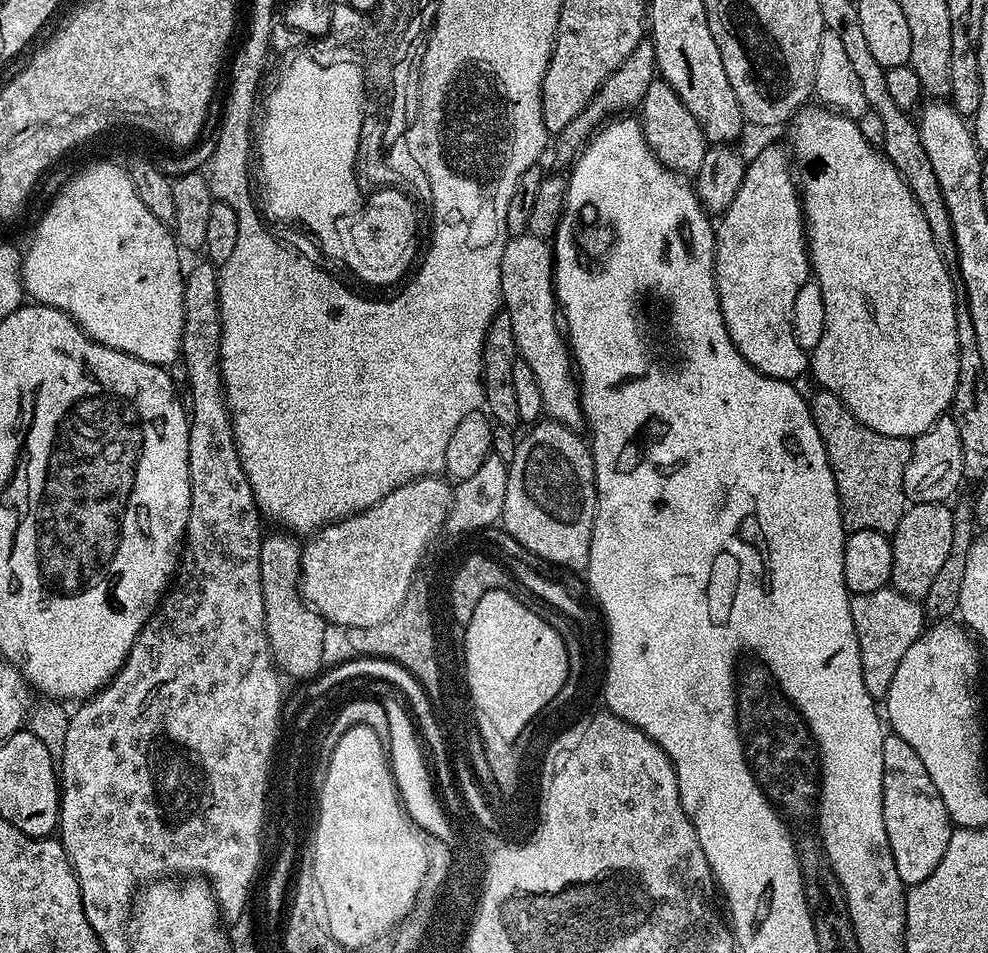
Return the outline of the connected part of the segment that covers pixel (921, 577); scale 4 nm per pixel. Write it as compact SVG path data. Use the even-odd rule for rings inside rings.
M941 502L939 504L912 504L905 507L904 517L890 534L894 554L891 587L897 588L911 600L920 600L926 594L926 590L930 590L930 585L938 575L938 569L946 563L946 554L950 554L950 542L954 538L954 512L951 507L948 509L948 506L947 503Z

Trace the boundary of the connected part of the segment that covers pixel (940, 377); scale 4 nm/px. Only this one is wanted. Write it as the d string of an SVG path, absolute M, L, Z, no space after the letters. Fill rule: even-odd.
M805 106L792 117L787 125L788 140L792 143L790 152L793 157L796 156L804 164L816 164L816 172L809 174L805 180L802 180L802 207L804 209L804 222L806 225L806 239L808 242L808 262L810 265L811 275L814 277L814 284L820 287L820 300L824 303L824 329L820 332L820 341L813 348L810 348L810 372L816 375L816 380L821 389L825 392L833 392L835 396L843 402L850 410L850 414L854 414L854 418L858 418L858 422L862 422L866 426L870 426L870 430L878 430L878 434L890 434L894 438L915 438L920 436L926 430L930 430L930 426L934 426L934 422L938 422L941 416L945 415L952 407L952 399L954 398L954 390L958 386L958 354L960 347L958 346L958 322L956 321L956 289L957 285L952 284L952 276L949 265L944 263L942 254L938 254L938 250L934 246L934 234L930 234L930 225L926 222L926 214L922 214L922 206L918 206L918 202L914 198L914 194L910 190L910 186L906 186L906 182L902 178L902 174L898 174L898 170L889 162L888 157L877 145L866 142L866 138L862 138L862 130L858 130L858 126L849 116L844 116L840 112L833 112L823 106Z

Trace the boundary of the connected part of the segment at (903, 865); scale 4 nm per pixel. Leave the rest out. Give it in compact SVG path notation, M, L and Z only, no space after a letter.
M894 734L885 735L882 742L882 818L886 822L886 838L890 838L890 850L894 854L898 878L902 878L905 886L930 878L930 874L934 874L934 866L942 862L942 854L946 854L946 842L950 842L953 825L949 821L946 806L942 806L942 794L938 794L938 786L934 786L922 758L918 758L910 742Z

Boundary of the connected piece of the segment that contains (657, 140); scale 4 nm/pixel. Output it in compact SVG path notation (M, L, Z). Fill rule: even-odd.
M654 78L650 86L646 86L646 94L638 105L638 119L650 150L664 163L665 168L671 168L681 176L695 177L698 166L702 166L702 158L706 158L710 142L705 138L698 118L686 110L682 98L678 98L666 81Z

